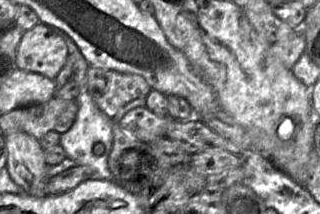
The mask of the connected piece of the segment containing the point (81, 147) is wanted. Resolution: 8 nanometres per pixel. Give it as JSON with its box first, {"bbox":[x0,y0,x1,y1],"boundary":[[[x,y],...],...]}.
{"bbox":[57,29,117,183],"boundary":[[[57,29],[63,36],[67,47],[68,54],[72,55],[76,61],[75,73],[73,79],[79,86],[79,94],[76,101],[79,110],[75,122],[71,128],[61,134],[60,145],[63,147],[67,157],[74,160],[76,165],[87,166],[92,171],[92,179],[109,180],[117,183],[117,179],[113,176],[109,169],[108,158],[113,146],[113,122],[105,113],[103,113],[94,103],[88,92],[87,71],[89,63],[82,55],[80,49],[75,42],[64,32]]]}

